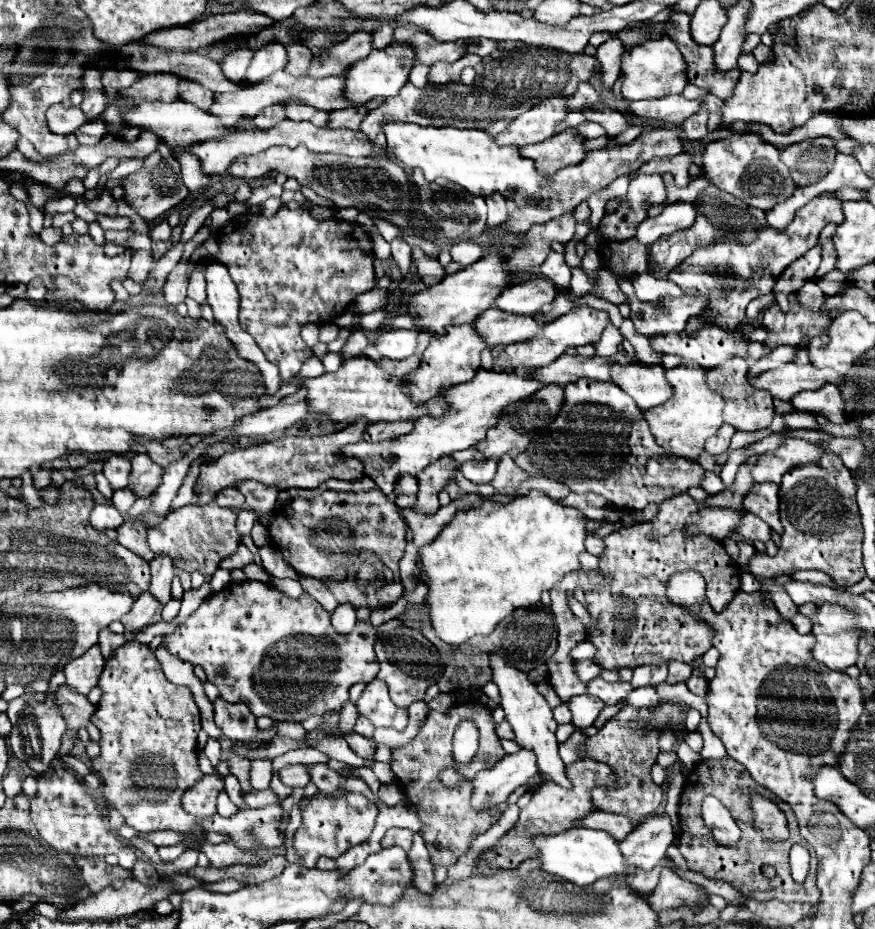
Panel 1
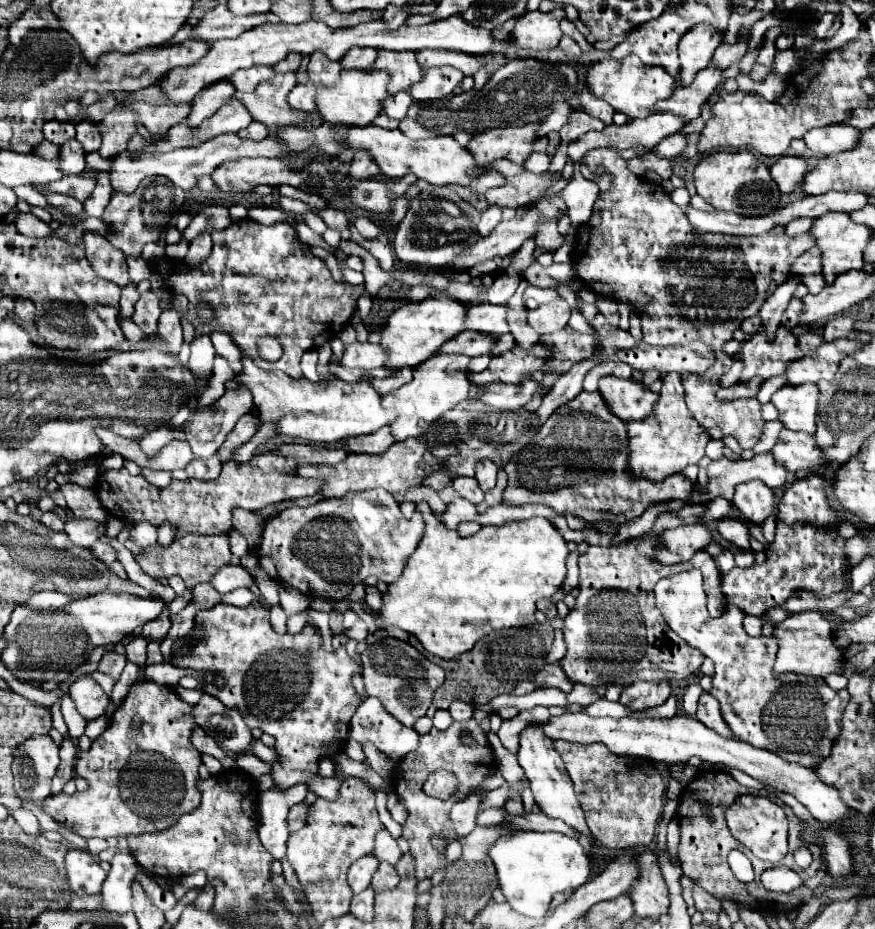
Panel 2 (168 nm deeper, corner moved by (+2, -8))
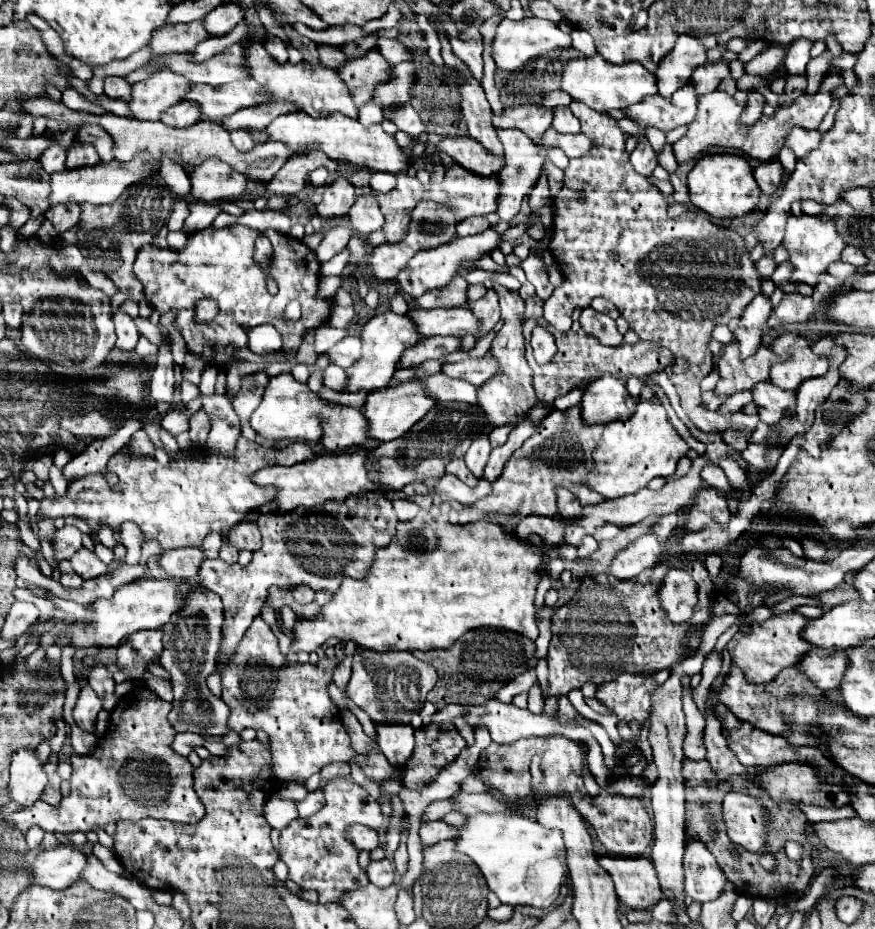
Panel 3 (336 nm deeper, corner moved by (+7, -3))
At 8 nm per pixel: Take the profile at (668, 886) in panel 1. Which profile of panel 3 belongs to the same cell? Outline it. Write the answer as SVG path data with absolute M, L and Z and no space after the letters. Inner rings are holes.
M599 856L599 866L609 872L615 882L617 896L627 908L649 910L663 898L649 858Z

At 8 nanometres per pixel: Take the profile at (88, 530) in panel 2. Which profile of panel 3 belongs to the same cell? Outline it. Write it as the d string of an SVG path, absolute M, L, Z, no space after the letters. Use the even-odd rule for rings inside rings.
M63 526L61 530L57 530L57 534L53 538L57 562L63 558L71 558L83 546L81 538L83 538L83 532L75 526Z

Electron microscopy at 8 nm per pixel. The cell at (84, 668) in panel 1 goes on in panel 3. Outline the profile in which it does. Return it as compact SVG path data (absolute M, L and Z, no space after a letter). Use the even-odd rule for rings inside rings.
M85 684L79 692L79 700L75 704L75 710L73 710L73 718L75 718L75 724L79 728L83 728L85 732L93 732L93 726L95 726L95 720L97 720L97 714L103 710L103 700L93 692L93 688L89 684Z

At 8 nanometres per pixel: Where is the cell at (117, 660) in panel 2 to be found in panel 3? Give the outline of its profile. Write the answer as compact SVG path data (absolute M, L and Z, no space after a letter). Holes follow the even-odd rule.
M95 664L95 666L89 670L87 682L93 686L93 690L97 692L97 696L103 700L105 710L111 712L113 706L117 704L117 698L115 698L115 694L113 694L113 690L115 690L115 680L113 680L113 674L107 670L107 666L105 666L105 664Z

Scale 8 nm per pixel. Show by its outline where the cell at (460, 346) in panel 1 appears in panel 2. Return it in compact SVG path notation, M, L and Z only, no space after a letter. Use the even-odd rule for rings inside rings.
M436 353L428 361L420 363L414 369L414 379L410 383L406 383L398 391L392 391L392 393L382 397L382 407L394 409L398 413L396 421L390 423L394 441L412 439L412 437L422 435L424 427L420 427L420 423L432 425L448 409L454 409L460 401L468 399L468 389L470 389L470 381L466 377L468 363L470 363L470 357L466 357L466 355L440 355L440 353Z

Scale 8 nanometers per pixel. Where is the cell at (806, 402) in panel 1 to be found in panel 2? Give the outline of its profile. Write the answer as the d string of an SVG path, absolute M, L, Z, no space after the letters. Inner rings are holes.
M802 383L798 387L784 385L772 395L772 403L778 409L778 419L790 431L802 431L814 435L814 419L818 415L818 389L812 383Z

